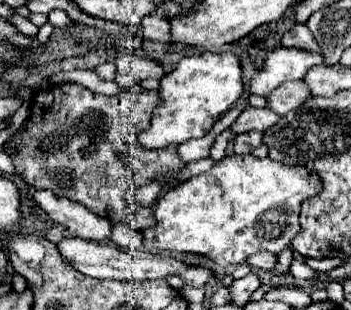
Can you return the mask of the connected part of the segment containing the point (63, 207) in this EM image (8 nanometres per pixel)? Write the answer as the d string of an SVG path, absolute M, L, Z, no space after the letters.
M36 191L34 199L42 207L42 211L56 223L62 223L72 237L92 239L92 241L110 241L112 223L86 211L86 207L78 207L78 203L70 203L70 199L56 197L52 191Z

